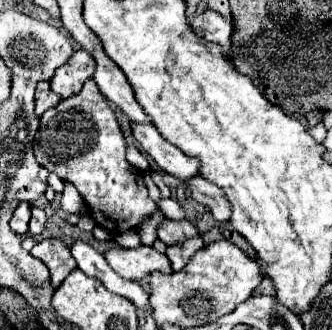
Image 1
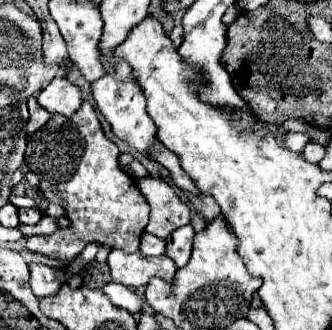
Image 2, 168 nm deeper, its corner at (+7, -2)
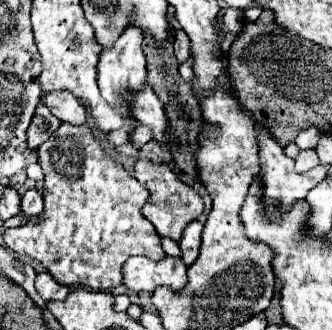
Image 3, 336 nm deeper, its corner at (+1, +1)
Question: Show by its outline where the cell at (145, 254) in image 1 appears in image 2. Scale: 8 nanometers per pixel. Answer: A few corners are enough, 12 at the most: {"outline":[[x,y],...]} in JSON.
{"outline":[[113,249],[107,257],[111,279],[127,287],[151,277],[171,281],[177,267],[141,251]]}

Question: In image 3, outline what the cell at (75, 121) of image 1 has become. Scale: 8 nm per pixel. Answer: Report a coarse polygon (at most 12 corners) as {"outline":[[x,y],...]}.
{"outline":[[87,124],[39,146],[45,210],[3,232],[63,286],[165,258],[149,192]]}

